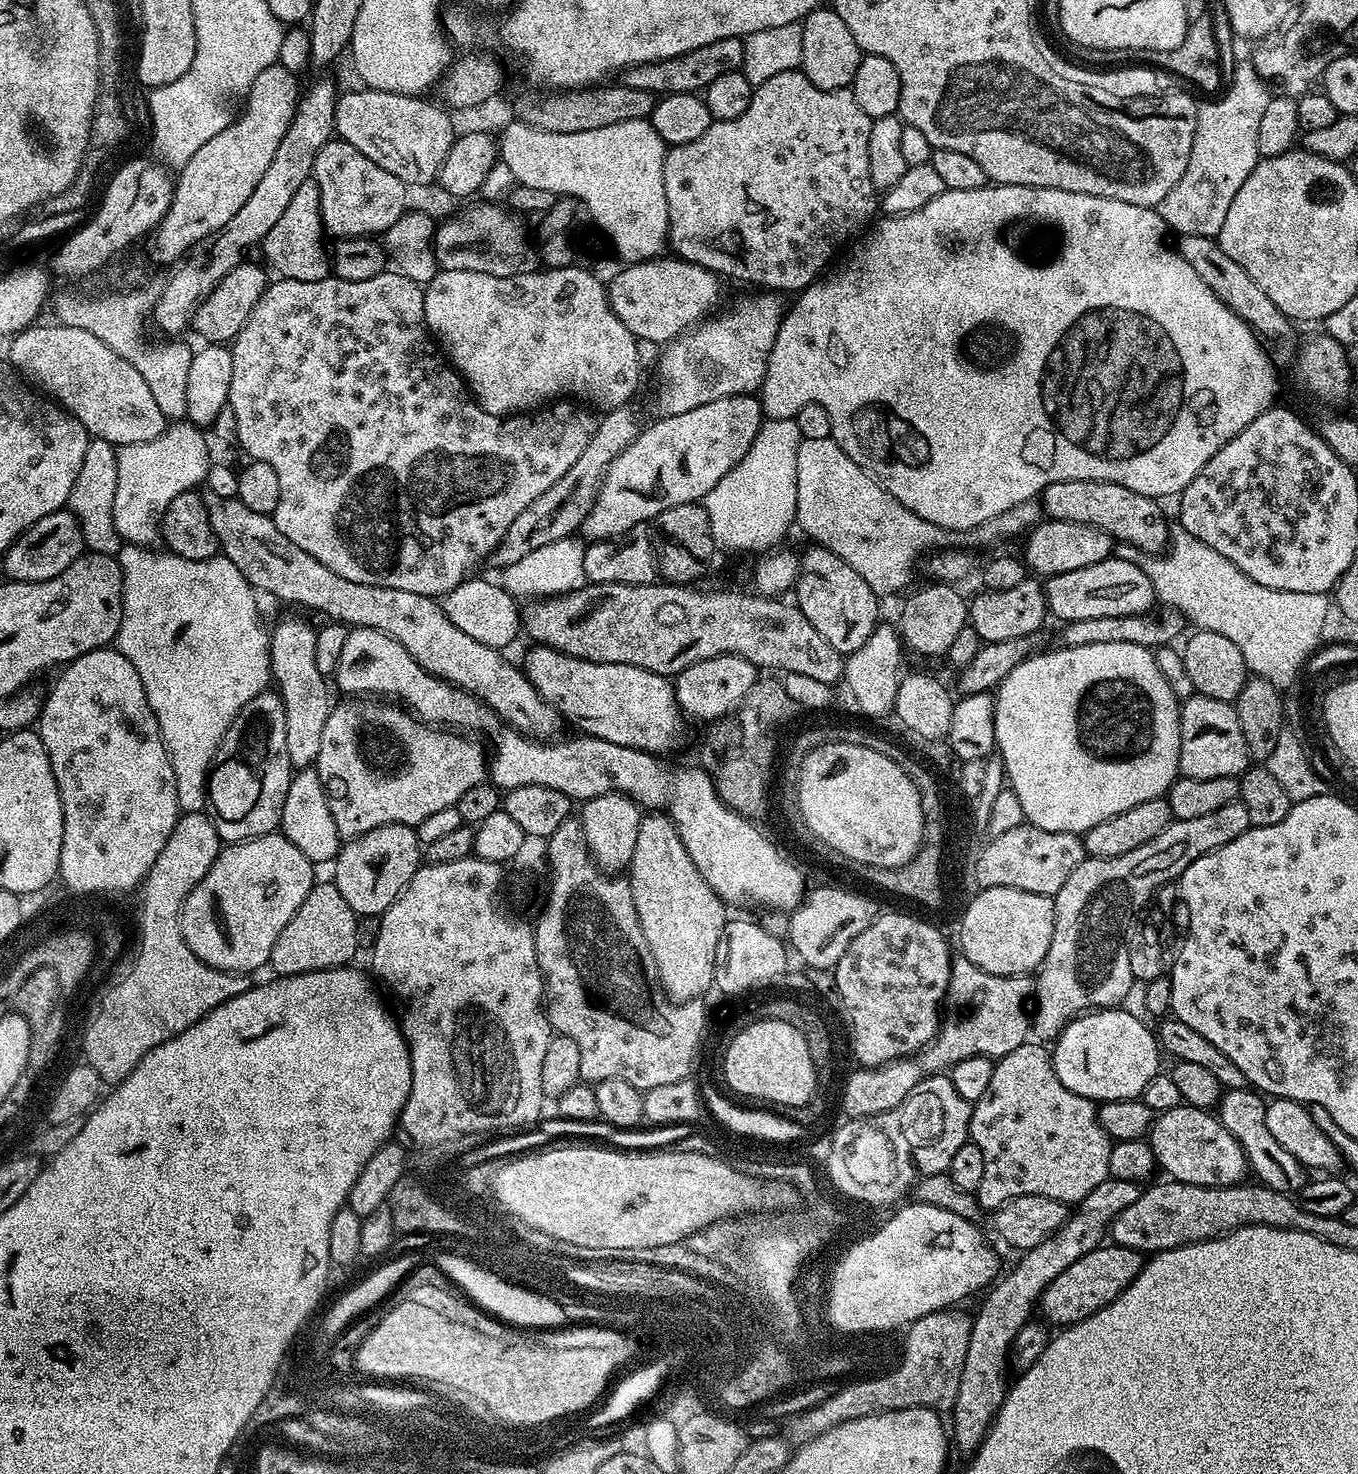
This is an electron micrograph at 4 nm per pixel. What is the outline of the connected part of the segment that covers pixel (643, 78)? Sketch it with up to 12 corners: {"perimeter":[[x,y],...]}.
{"perimeter":[[739,36],[623,69],[653,94],[695,92],[743,66]]}

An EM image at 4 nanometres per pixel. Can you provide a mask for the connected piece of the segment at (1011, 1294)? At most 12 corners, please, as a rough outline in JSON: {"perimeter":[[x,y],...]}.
{"perimeter":[[1111,1178],[983,1293],[950,1409],[980,1447],[1010,1387],[1008,1348],[1046,1286],[1103,1245],[1140,1184]]}

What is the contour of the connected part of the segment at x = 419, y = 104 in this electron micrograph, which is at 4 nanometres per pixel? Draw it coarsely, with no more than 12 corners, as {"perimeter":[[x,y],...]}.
{"perimeter":[[428,98],[337,99],[335,135],[406,186],[433,183],[454,139]]}

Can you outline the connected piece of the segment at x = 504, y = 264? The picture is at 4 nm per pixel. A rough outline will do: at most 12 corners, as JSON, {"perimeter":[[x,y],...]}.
{"perimeter":[[500,206],[441,223],[443,270],[526,278],[538,252]]}

